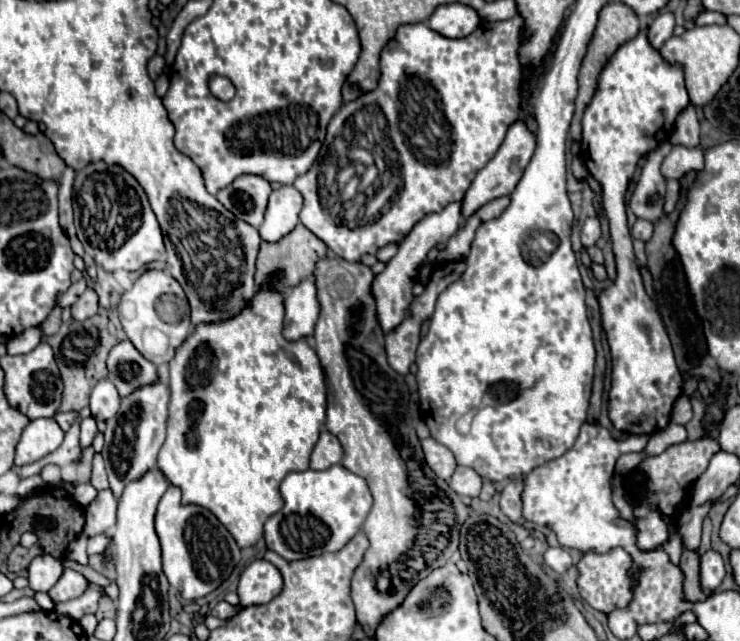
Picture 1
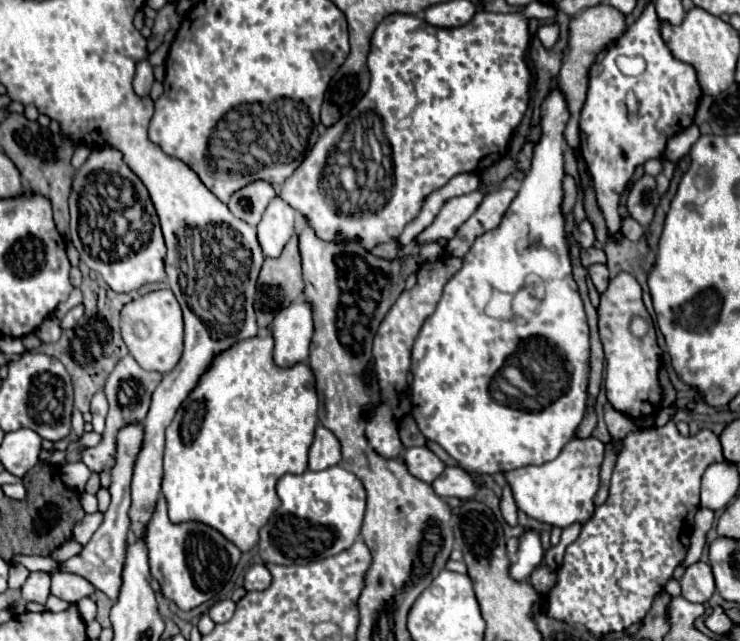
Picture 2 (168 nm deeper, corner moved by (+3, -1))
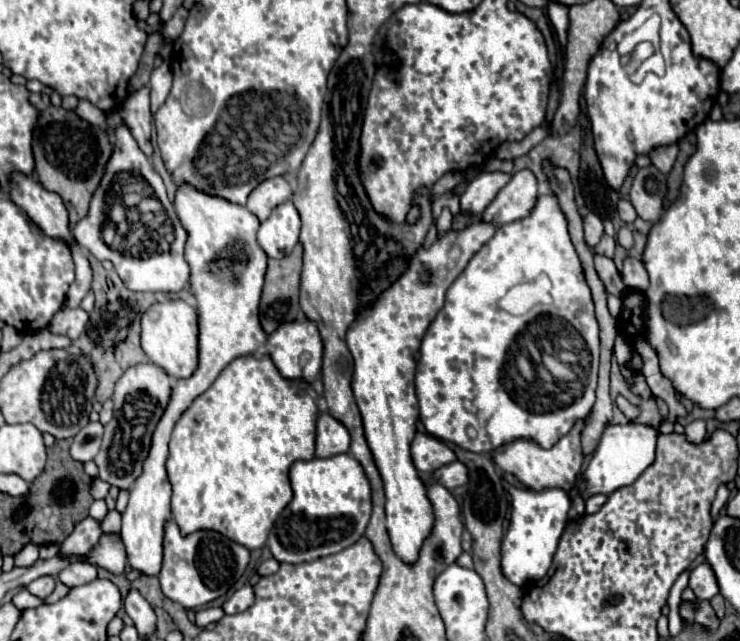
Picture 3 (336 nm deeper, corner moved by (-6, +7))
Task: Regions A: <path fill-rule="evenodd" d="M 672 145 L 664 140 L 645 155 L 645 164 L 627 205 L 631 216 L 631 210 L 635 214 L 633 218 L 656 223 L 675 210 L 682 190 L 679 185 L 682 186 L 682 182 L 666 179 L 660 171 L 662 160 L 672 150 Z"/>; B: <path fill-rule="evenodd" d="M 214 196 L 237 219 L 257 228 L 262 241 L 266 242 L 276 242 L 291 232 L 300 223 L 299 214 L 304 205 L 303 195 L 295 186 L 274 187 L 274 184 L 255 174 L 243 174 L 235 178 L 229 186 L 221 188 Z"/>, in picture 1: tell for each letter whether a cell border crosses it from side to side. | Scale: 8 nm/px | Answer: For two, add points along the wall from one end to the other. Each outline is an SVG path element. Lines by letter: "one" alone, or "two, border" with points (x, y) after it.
A: two, border (666, 179), (663, 204), (664, 214)
B: two, border (274, 187), (268, 195), (263, 221), (258, 229)

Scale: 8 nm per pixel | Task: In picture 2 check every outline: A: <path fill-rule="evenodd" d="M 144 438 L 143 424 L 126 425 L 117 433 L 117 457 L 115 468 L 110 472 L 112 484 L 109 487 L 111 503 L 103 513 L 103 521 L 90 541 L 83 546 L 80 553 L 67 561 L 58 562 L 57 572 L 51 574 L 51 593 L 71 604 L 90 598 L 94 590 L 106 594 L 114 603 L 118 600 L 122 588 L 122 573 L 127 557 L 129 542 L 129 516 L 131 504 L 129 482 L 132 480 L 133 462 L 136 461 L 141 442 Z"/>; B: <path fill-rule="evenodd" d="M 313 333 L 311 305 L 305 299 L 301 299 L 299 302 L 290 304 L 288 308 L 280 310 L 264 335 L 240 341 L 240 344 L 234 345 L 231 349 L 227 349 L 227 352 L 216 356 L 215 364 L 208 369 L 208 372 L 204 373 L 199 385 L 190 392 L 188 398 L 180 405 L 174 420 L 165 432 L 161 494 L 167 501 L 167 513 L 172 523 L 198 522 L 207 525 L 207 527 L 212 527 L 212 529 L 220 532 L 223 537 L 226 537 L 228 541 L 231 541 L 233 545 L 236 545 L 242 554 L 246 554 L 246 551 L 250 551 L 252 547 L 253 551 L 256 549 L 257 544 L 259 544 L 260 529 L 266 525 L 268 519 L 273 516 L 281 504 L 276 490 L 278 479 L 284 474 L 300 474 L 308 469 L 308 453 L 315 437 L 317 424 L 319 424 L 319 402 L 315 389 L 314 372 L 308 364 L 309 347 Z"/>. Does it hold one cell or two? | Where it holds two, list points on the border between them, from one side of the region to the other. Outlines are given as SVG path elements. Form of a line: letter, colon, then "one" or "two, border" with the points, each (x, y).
A: two, border (57, 572), (73, 572), (76, 575), (83, 576), (95, 589)
B: two, border (268, 331), (272, 338), (272, 359), (276, 364), (288, 367), (298, 362), (307, 363)

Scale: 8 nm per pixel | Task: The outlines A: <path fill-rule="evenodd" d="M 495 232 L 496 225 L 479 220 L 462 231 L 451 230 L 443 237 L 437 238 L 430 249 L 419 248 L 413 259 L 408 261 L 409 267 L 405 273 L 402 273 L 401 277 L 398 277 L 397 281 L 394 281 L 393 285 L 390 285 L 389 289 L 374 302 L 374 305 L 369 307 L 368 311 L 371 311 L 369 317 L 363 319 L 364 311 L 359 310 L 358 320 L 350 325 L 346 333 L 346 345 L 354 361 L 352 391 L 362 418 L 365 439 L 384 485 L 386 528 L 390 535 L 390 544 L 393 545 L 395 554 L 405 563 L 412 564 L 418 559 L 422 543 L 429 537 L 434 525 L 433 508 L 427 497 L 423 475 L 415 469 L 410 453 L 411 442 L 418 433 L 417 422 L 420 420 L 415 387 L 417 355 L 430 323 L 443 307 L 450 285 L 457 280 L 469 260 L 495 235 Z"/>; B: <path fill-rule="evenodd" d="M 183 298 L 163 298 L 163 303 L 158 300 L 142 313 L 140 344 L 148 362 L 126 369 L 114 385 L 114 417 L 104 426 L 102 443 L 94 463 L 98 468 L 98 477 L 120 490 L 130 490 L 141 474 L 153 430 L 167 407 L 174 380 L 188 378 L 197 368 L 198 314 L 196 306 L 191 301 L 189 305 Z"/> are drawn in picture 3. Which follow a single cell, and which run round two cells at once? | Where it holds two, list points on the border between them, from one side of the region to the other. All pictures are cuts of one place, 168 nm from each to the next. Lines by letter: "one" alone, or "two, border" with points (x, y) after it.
A: one
B: two, border (148, 360), (158, 364), (174, 379)

